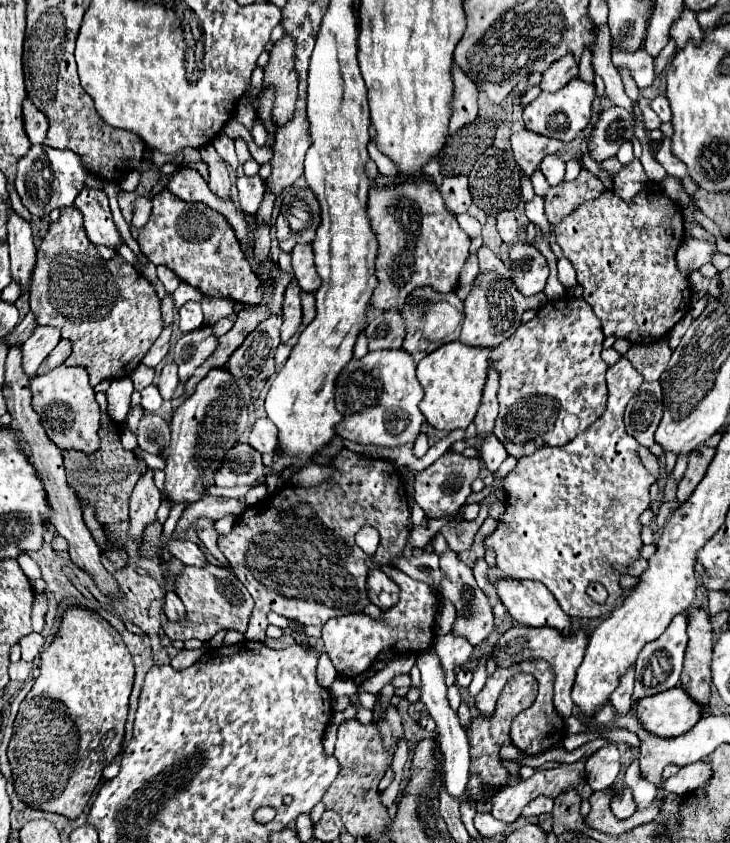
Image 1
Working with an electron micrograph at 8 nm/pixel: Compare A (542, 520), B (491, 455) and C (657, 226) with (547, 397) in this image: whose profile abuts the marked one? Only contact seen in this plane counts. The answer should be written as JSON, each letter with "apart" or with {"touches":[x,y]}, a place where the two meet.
{"A":{"touches":[606,401]},"B":{"touches":[500,441]},"C":{"touches":[595,314]}}

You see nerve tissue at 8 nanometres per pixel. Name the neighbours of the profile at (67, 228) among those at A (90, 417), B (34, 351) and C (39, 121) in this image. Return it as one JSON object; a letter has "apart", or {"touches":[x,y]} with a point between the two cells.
{"A":{"touches":[82,367]},"B":{"touches":[54,327]},"C":"apart"}

